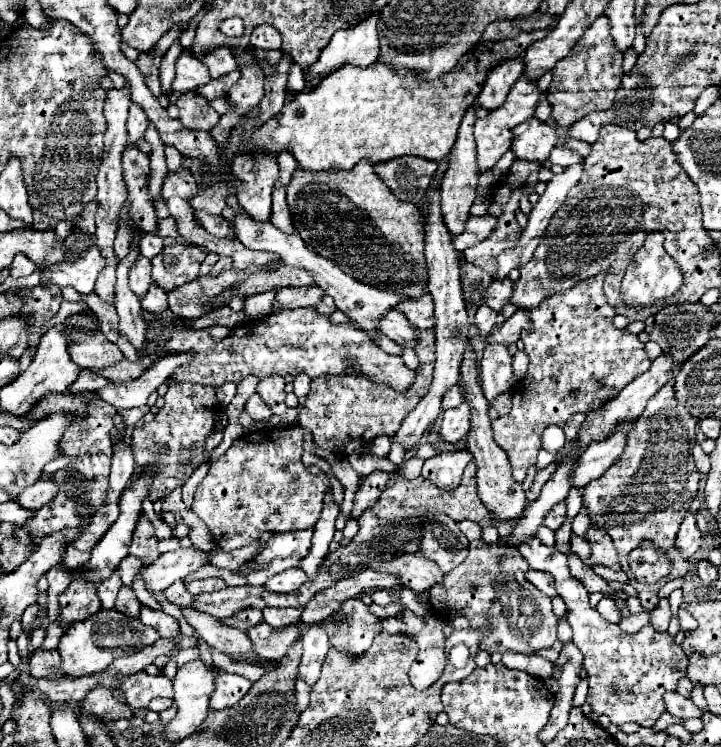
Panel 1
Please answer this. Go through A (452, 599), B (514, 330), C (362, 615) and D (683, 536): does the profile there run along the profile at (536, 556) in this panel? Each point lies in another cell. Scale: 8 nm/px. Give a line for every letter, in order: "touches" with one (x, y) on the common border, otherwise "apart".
A: touches (523, 557)
B: apart
C: apart
D: apart

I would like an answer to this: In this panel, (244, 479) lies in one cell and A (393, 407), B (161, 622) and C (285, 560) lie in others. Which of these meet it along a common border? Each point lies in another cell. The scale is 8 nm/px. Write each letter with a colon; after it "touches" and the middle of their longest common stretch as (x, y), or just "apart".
A: touches (301, 425)
B: apart
C: touches (293, 531)

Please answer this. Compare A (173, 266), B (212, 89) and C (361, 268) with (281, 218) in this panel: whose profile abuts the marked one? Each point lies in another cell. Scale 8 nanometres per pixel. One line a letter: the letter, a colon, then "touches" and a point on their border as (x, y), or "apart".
A: apart
B: apart
C: touches (289, 211)

